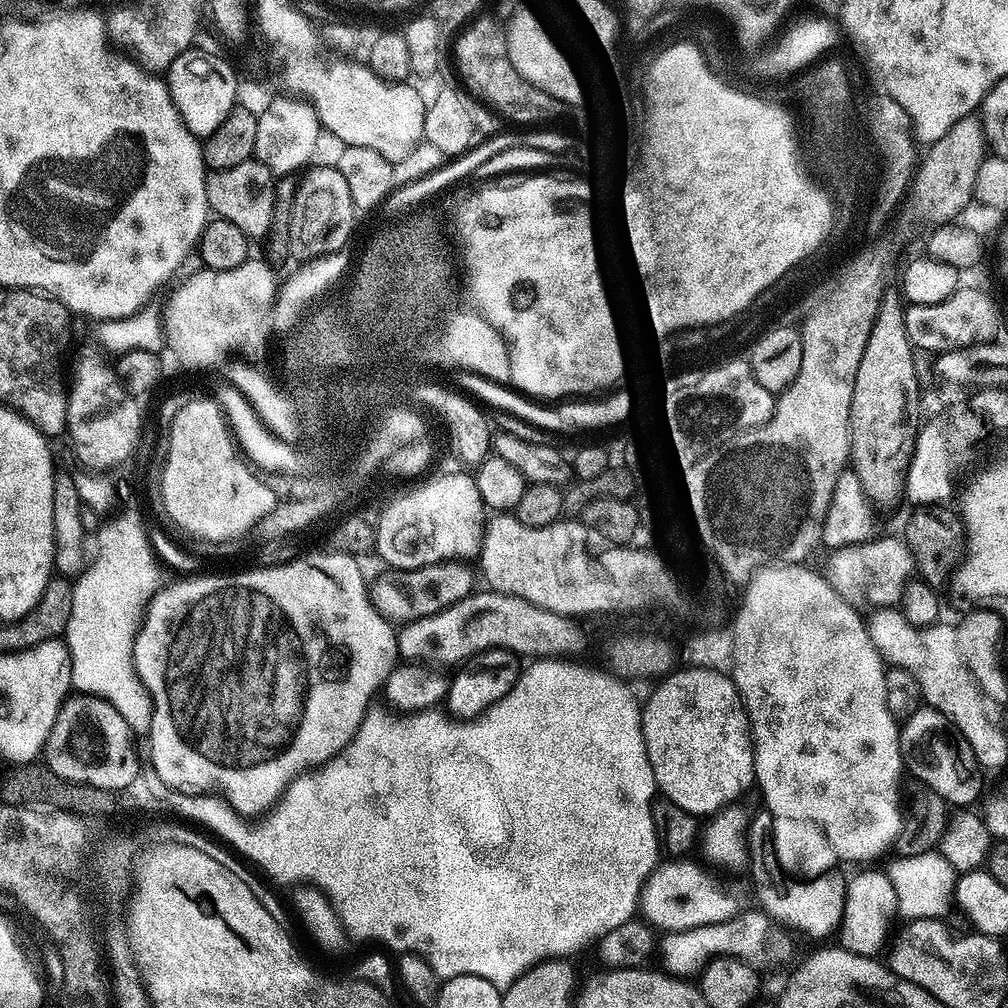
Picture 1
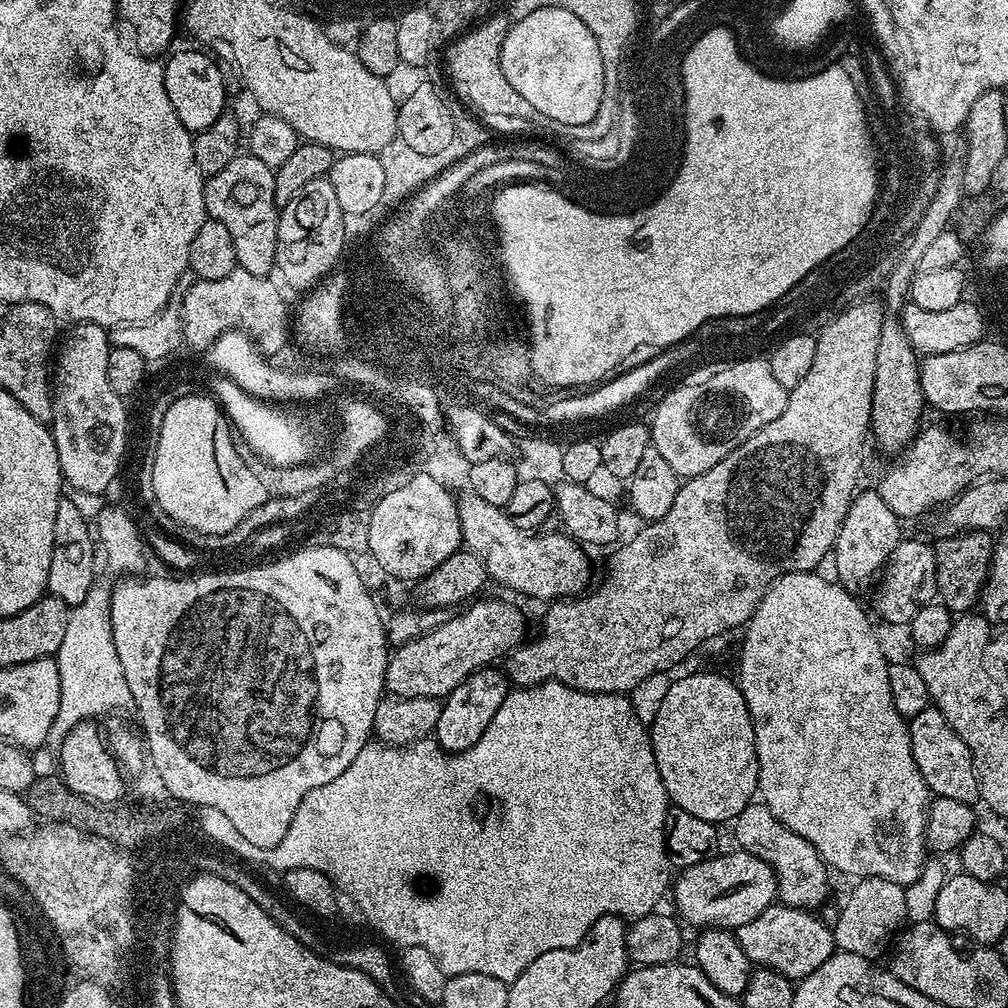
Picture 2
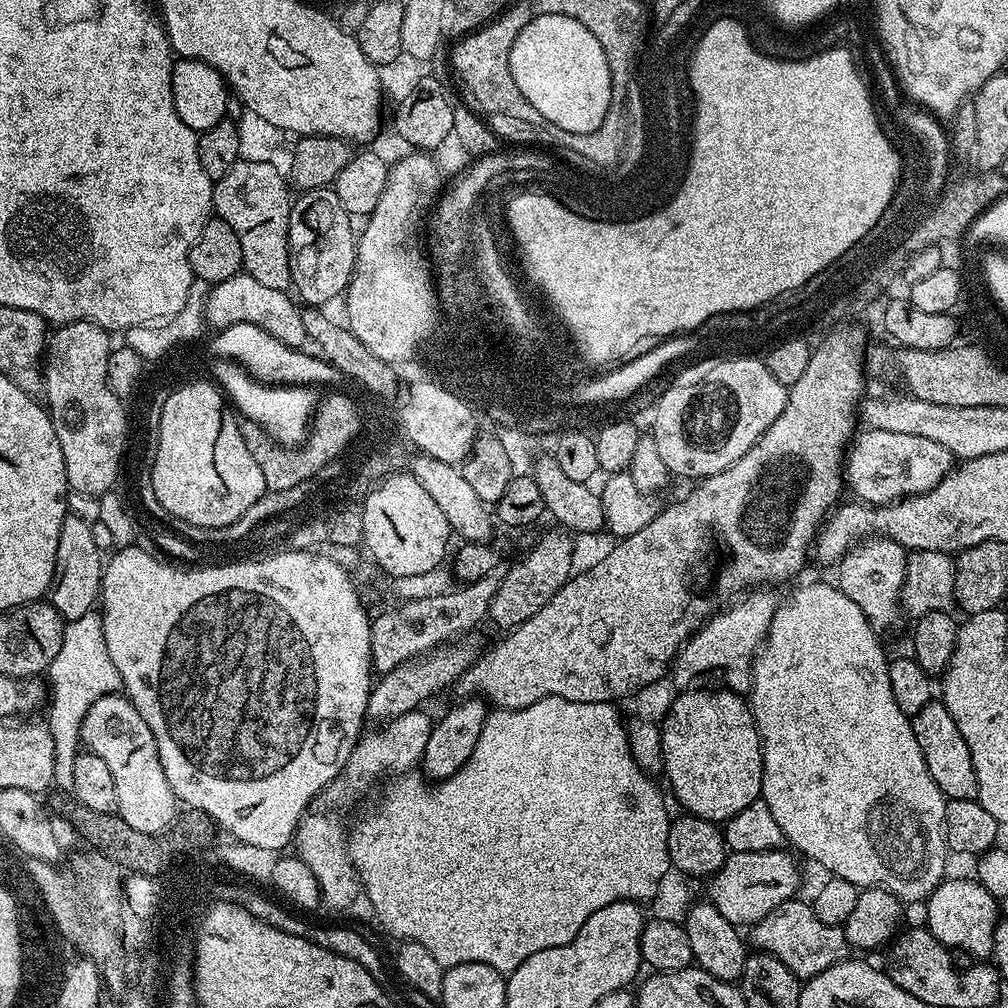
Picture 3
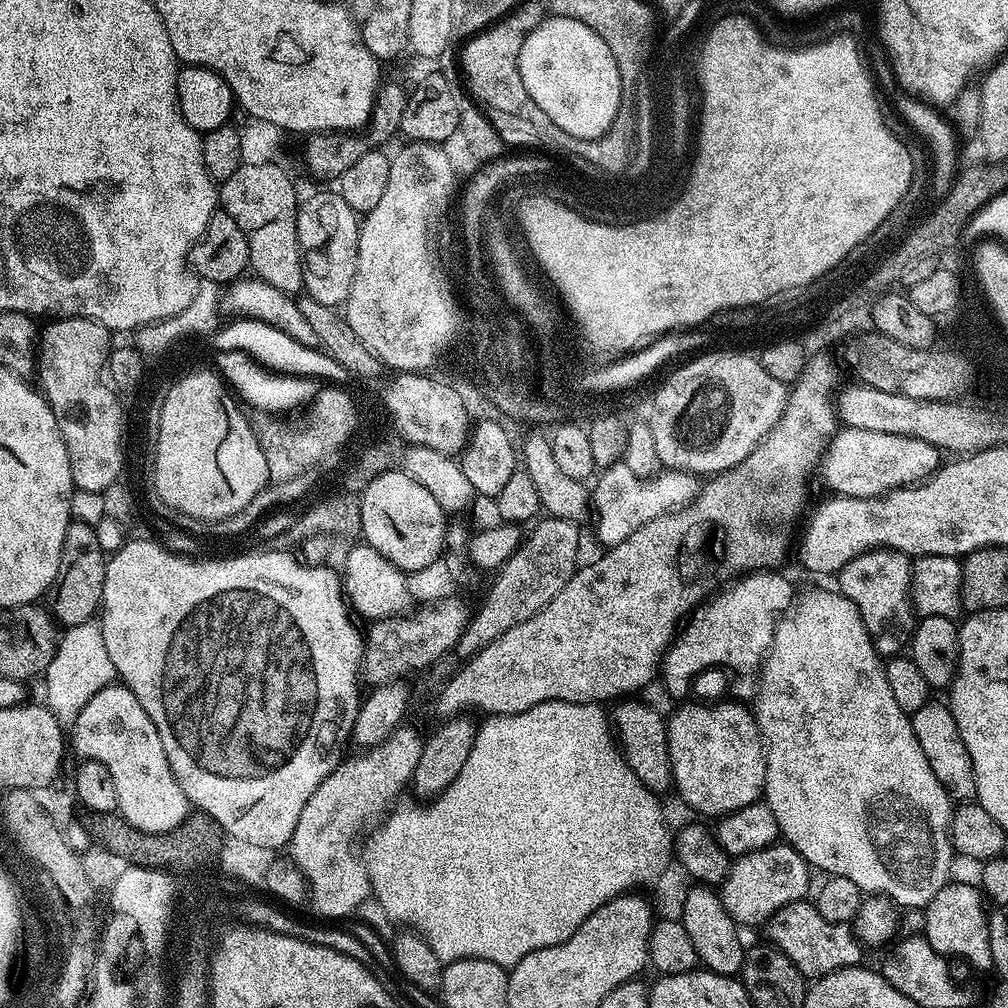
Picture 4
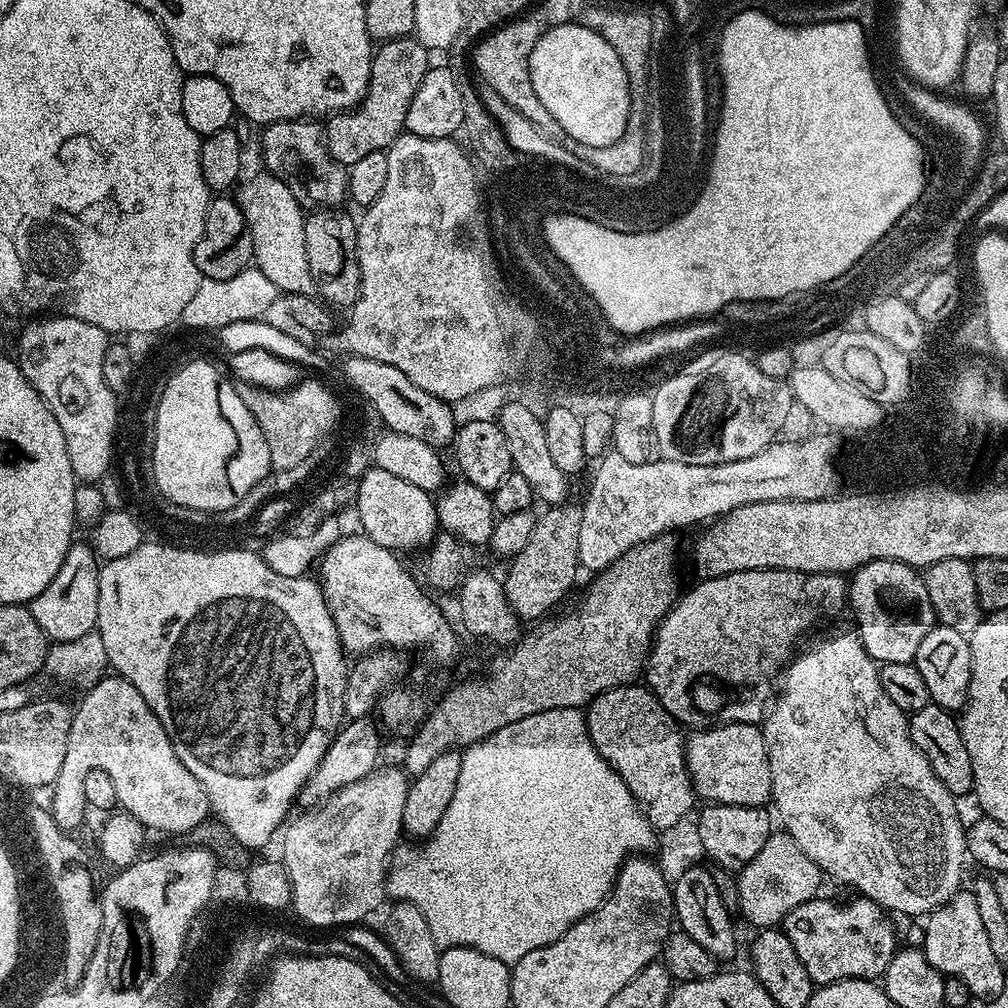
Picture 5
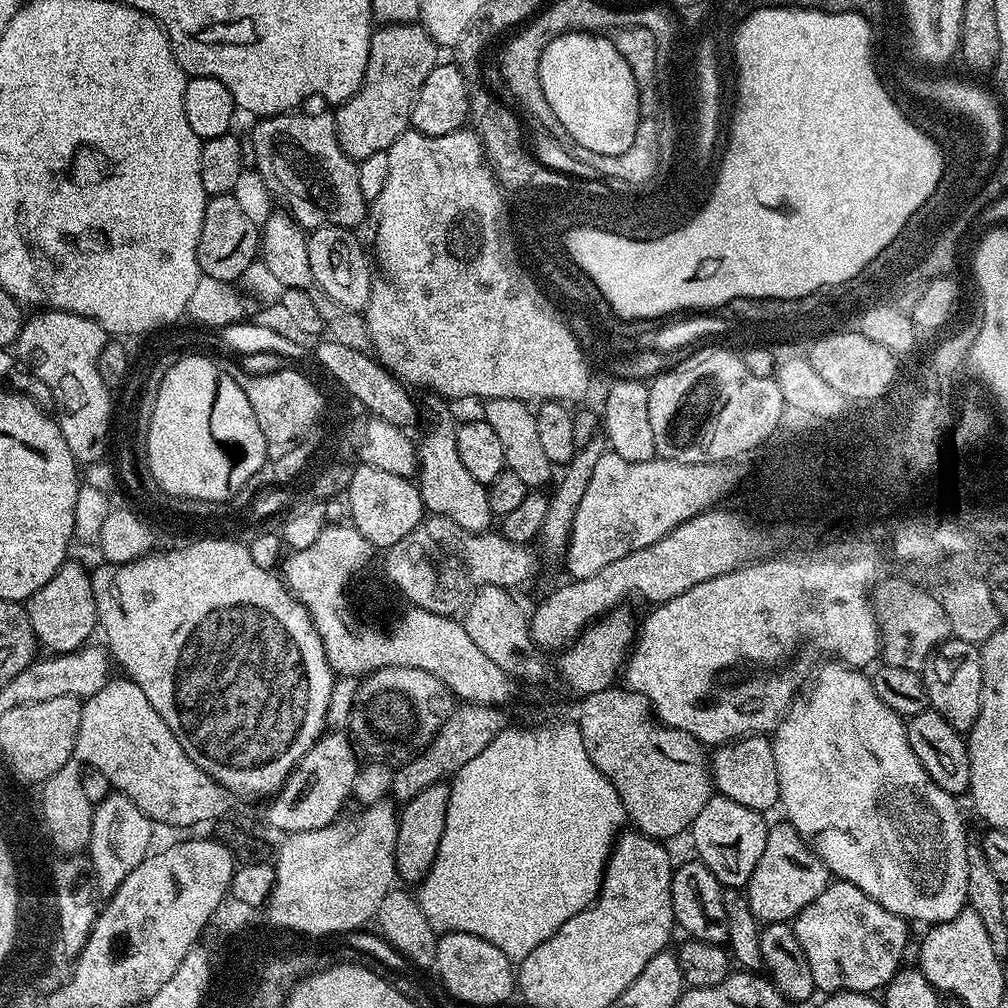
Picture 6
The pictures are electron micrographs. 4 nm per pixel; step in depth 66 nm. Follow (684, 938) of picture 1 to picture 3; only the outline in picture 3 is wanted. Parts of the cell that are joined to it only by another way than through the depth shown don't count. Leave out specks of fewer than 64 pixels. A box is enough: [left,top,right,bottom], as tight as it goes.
[750,898,850,982]

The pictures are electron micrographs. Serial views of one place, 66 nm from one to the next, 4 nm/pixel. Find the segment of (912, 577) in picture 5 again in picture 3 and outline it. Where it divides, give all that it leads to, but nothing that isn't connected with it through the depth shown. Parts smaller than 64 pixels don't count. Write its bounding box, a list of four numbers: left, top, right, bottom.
[838,534,908,634]

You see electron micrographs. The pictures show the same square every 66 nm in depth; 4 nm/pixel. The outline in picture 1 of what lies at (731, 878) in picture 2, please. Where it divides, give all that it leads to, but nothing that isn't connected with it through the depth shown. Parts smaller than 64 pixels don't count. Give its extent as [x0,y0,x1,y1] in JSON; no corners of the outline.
[639,858,742,934]

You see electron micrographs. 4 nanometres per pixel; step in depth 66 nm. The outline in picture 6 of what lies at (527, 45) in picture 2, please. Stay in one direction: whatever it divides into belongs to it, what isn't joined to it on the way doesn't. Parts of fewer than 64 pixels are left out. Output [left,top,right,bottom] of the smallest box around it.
[538,32,636,152]

